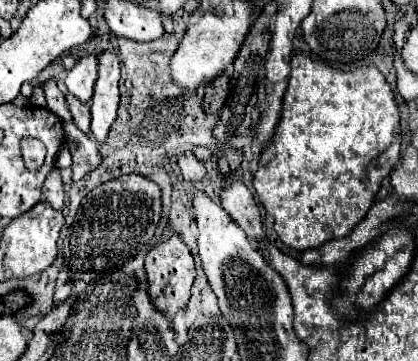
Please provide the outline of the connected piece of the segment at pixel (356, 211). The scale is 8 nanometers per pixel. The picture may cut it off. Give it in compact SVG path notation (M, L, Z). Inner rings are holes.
M296 54L292 58L290 66L292 66L292 72L290 72L288 88L286 88L286 94L284 94L284 100L282 100L280 122L278 122L278 126L274 130L272 142L264 150L266 156L258 158L258 168L254 172L252 184L256 188L256 194L258 194L260 202L262 202L262 206L266 208L266 212L270 216L274 216L274 230L276 230L278 238L288 248L294 248L294 250L302 252L302 250L308 250L308 248L318 248L318 246L322 246L328 240L344 238L358 226L358 222L370 210L370 206L374 202L374 196L376 196L376 192L382 186L382 180L390 174L390 170L398 162L398 158L400 158L400 142L402 140L400 140L400 114L398 114L398 106L396 106L396 100L394 100L394 92L388 86L388 82L384 80L384 76L374 66L368 66L368 74L348 74L348 72L342 72L342 70L332 70L330 66L324 66L320 62L314 62L314 60L306 58L304 54Z

